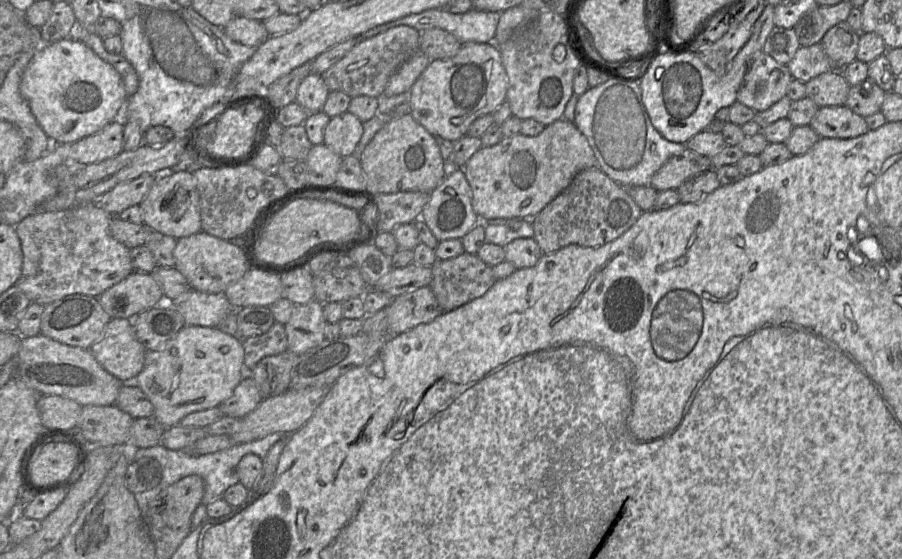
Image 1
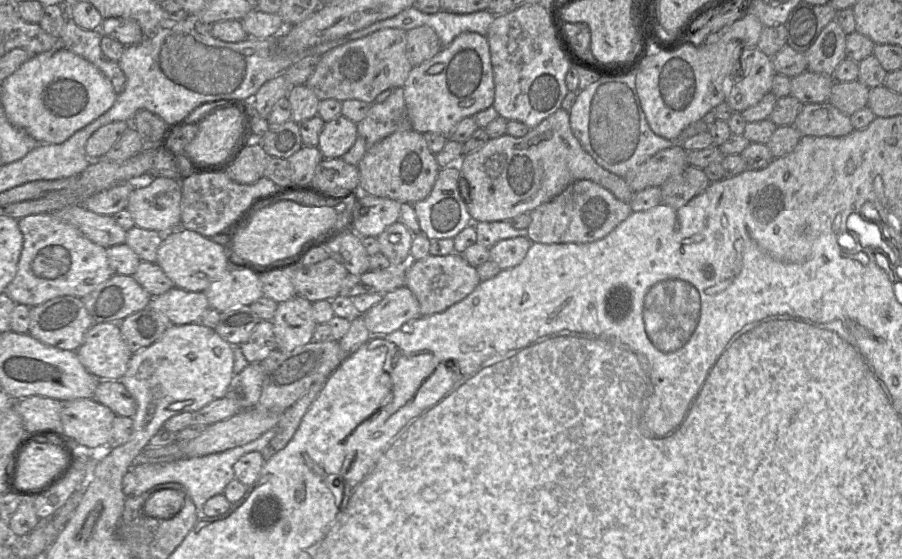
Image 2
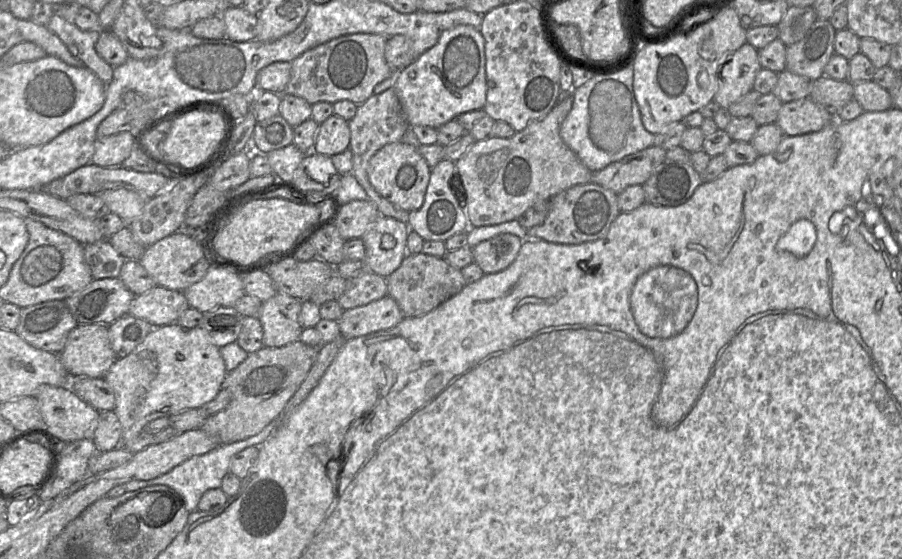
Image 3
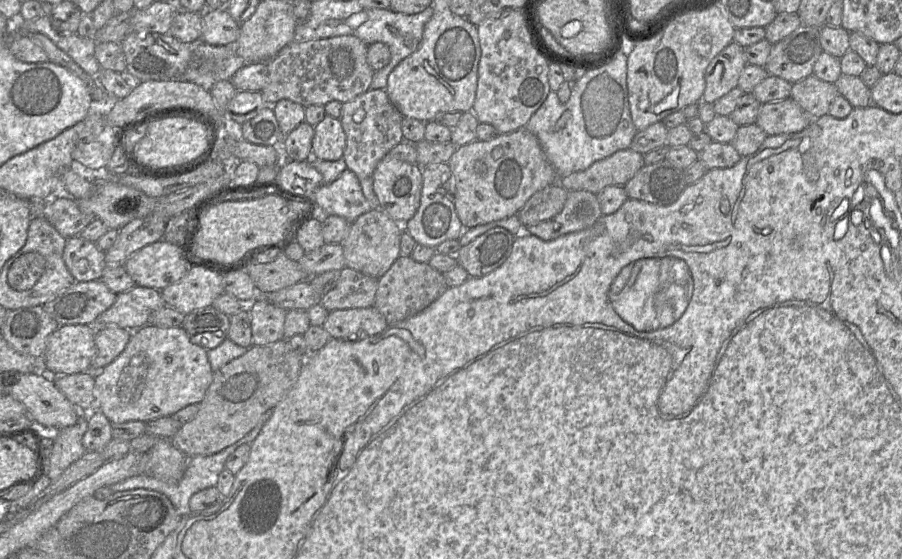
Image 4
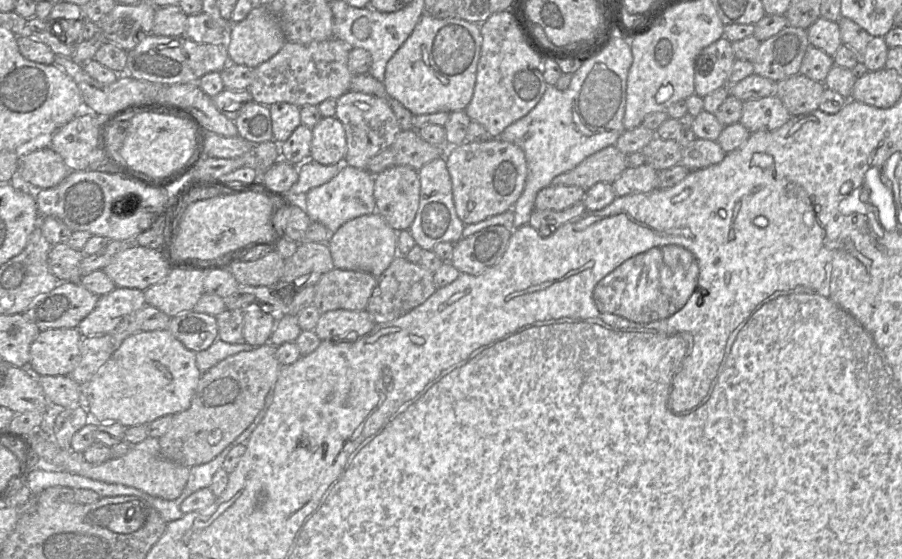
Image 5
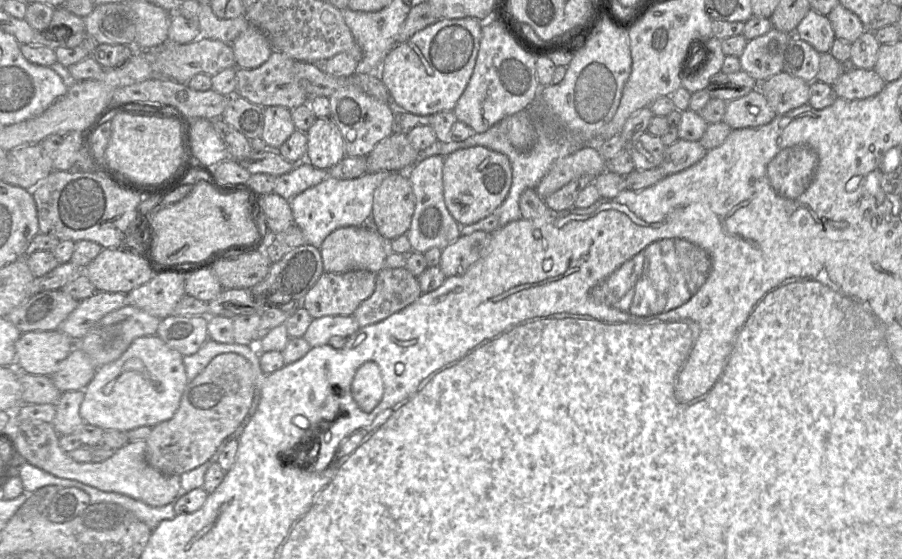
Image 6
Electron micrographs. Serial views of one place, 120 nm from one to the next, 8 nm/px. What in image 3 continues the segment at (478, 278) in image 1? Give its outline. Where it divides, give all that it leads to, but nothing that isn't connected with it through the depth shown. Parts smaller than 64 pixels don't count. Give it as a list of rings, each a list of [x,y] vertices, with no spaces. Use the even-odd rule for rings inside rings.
[[[424,253],[407,254],[400,266],[385,278],[387,295],[396,301],[404,318],[425,315],[463,289],[466,282],[460,270],[449,265],[444,257]]]

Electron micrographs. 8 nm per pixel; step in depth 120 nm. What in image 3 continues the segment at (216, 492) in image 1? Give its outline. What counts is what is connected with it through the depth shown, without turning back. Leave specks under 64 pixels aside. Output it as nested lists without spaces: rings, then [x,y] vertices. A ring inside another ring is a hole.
[[[279,417],[271,421],[254,436],[237,442],[219,445],[205,454],[193,456],[157,478],[151,480],[134,480],[121,485],[125,486],[126,492],[136,491],[148,486],[166,485],[179,495],[189,512],[198,510],[197,505],[203,493],[210,489],[220,488],[223,477],[229,471],[232,456],[247,447],[260,446],[272,434],[278,425]]]

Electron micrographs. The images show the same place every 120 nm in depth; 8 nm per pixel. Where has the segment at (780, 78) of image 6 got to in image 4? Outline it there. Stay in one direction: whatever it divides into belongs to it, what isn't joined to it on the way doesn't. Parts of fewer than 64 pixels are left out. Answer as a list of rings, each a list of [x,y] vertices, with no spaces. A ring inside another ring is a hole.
[[[810,75],[792,84],[790,98],[810,117],[816,119],[828,113],[829,107],[839,95],[834,83]]]

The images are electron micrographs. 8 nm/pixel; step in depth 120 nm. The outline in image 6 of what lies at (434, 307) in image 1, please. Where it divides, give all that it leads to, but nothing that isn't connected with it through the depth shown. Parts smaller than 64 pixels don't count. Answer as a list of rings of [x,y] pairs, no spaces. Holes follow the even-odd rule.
[[[328,315],[313,319],[302,337],[317,347],[328,344],[333,336],[350,337],[359,328],[353,315]]]

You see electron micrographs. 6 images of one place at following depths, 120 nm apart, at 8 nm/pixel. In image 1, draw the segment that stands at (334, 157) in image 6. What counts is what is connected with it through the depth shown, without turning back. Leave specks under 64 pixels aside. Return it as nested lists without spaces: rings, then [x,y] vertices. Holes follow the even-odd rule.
[[[346,111],[331,117],[324,129],[324,144],[341,157],[357,154],[363,122]]]

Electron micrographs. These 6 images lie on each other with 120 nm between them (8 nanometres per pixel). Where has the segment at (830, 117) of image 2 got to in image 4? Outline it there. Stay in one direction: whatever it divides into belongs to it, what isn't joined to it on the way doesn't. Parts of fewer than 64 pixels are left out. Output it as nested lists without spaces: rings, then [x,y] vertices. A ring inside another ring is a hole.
[[[791,98],[761,104],[754,124],[768,136],[793,134],[805,129],[811,119]]]

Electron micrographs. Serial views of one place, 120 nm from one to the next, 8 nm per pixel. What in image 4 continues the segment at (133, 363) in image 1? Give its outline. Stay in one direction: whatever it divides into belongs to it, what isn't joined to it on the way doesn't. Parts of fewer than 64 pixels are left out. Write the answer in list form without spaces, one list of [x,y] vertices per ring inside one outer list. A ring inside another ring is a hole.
[[[60,325],[50,334],[43,370],[51,377],[91,371],[96,354],[95,325]]]

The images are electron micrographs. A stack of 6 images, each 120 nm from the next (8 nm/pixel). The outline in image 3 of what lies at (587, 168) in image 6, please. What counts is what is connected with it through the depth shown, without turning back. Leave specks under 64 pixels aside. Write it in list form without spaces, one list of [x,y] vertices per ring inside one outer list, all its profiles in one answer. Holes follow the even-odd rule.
[[[651,146],[593,172],[591,183],[618,194],[629,186],[645,183],[665,161],[666,150]]]

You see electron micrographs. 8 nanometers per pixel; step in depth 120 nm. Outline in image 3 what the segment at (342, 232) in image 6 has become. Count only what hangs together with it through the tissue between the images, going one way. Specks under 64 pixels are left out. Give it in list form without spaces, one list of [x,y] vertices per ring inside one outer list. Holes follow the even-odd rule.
[[[383,215],[371,222],[361,237],[367,271],[383,278],[392,274],[407,255],[409,231],[407,223]]]

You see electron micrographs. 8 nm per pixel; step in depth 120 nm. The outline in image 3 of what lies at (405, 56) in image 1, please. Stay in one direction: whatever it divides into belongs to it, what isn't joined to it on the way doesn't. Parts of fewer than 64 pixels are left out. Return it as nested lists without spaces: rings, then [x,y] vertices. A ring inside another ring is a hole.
[[[378,34],[345,35],[305,51],[291,61],[290,79],[285,94],[301,97],[314,104],[348,100],[359,105],[372,94],[375,86],[387,79],[392,68],[385,58],[387,38]]]

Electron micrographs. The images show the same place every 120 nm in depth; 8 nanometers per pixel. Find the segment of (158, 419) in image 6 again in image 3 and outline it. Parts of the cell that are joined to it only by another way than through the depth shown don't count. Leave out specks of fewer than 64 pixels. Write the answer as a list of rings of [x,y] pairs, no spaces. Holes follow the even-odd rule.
[[[176,323],[154,327],[129,355],[117,358],[104,376],[115,394],[114,412],[122,426],[122,444],[141,434],[143,427],[152,420],[170,417],[183,410],[200,408],[213,400],[219,393],[227,373],[220,349],[212,343],[205,329],[199,326],[183,328]]]

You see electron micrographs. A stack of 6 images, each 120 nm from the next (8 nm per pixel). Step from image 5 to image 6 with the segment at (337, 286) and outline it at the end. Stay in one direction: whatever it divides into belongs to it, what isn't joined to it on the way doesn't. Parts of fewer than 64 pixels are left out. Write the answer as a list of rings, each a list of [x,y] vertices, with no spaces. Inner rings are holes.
[[[367,270],[344,273],[323,272],[302,299],[302,306],[313,319],[328,315],[353,315],[358,306],[375,290],[376,274]]]

